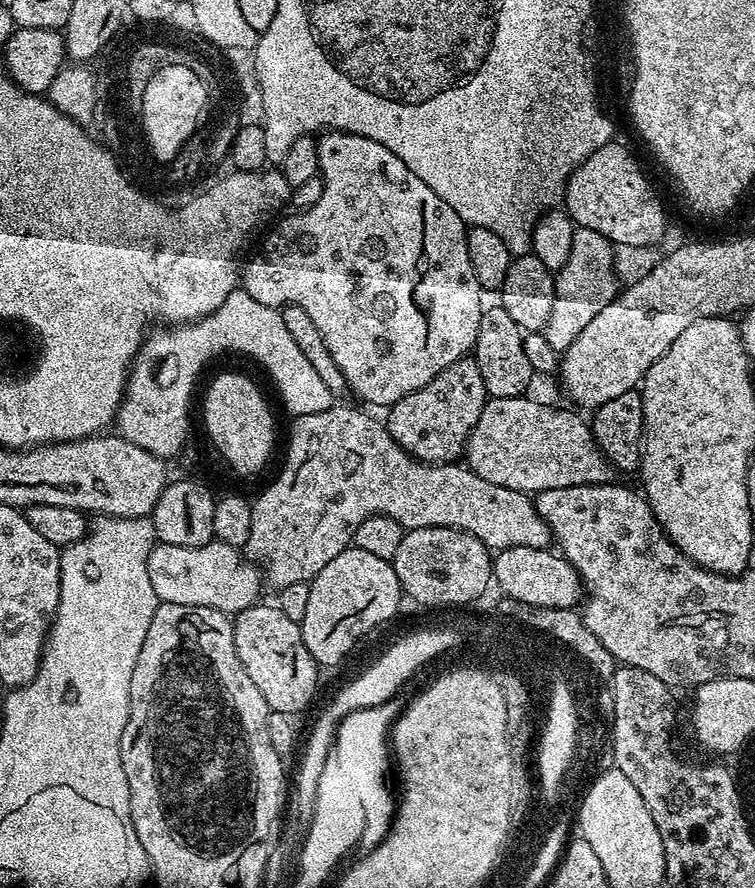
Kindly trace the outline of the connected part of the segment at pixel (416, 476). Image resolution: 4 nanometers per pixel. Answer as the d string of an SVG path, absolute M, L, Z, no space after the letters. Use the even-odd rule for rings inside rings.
M333 406L318 414L295 417L291 423L280 473L261 490L257 500L251 501L250 538L246 545L247 555L258 565L263 579L273 584L273 589L311 582L326 562L350 547L356 527L371 516L394 518L405 530L430 526L457 528L478 538L490 550L510 546L548 548L553 543L552 531L538 514L531 495L494 486L494 482L478 478L471 468L459 468L456 462L430 464L409 456L390 438L387 427L368 412Z

